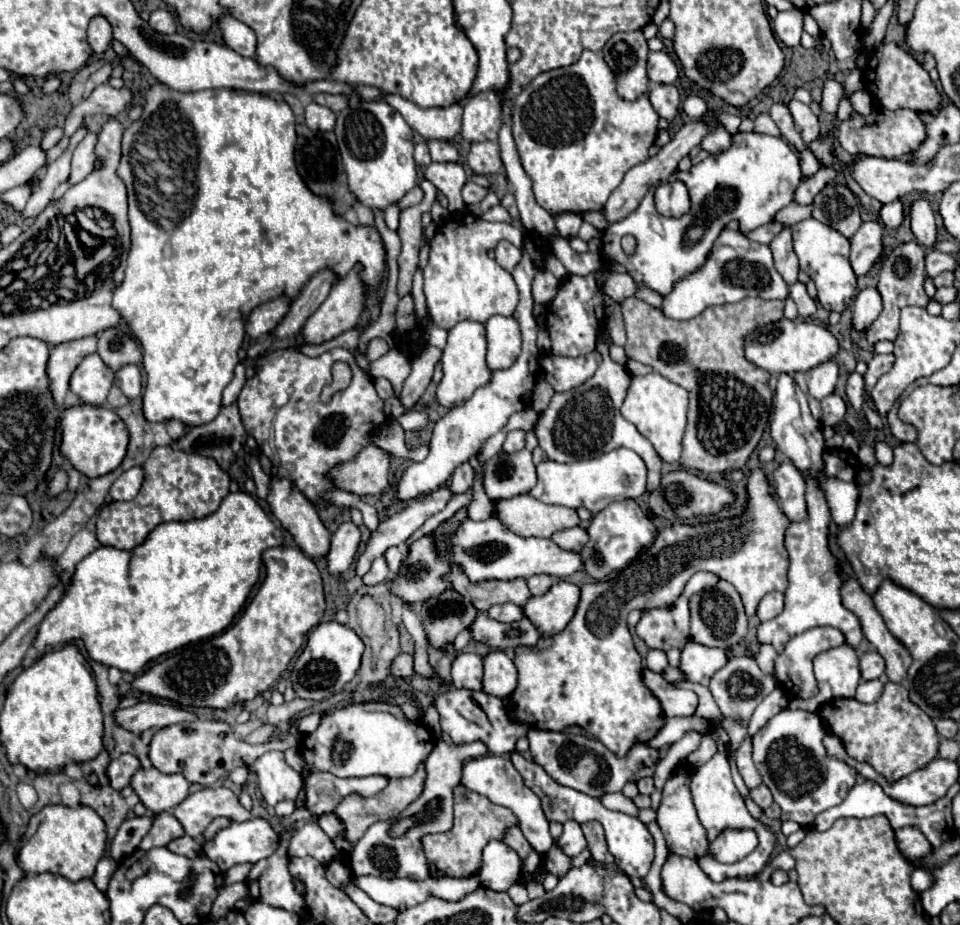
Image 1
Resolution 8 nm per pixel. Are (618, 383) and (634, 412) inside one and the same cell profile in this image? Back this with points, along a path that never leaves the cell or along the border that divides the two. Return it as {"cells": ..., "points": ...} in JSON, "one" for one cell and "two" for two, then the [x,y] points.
{"cells":"two","points":[[633,377],[620,412],[628,422],[636,426],[642,436],[650,440],[656,452],[658,452],[658,456],[662,458],[666,465]]}

